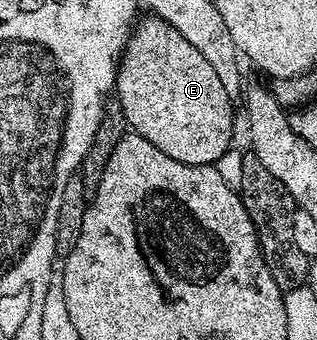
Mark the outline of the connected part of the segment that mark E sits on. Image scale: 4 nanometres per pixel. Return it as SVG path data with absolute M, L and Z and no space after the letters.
M156 17L140 18L136 22L127 46L119 57L119 69L115 72L114 98L123 112L123 119L134 134L145 137L152 145L157 145L161 153L173 157L173 161L185 161L185 165L200 167L206 163L214 165L231 146L231 134L235 131L235 111L233 100L225 93L217 72L175 29L165 20Z

